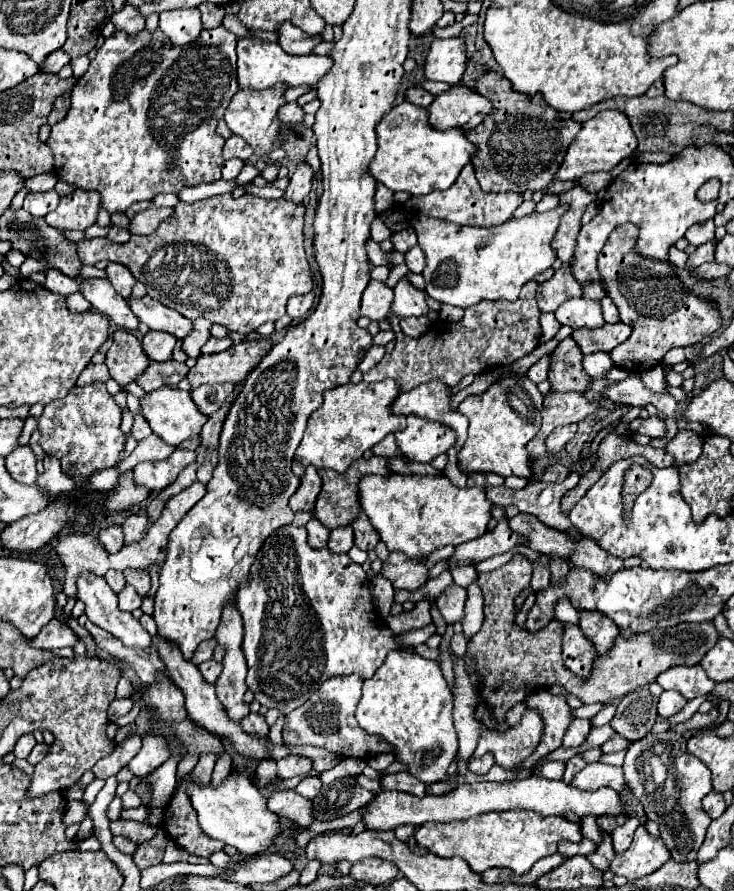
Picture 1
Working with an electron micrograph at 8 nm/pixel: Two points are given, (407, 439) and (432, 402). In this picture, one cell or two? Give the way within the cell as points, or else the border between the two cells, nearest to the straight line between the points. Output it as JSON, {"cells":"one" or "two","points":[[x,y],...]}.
{"cells":"two","points":[[407,417],[410,415],[420,416],[422,419],[441,423],[446,427],[452,428],[457,433],[457,441],[454,446]]}

